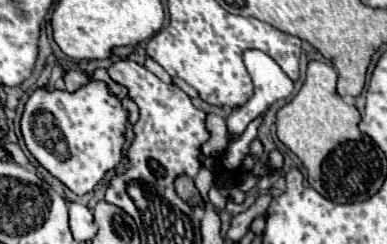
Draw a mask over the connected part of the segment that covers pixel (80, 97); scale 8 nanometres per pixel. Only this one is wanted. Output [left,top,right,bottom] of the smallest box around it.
[20,80,127,196]

